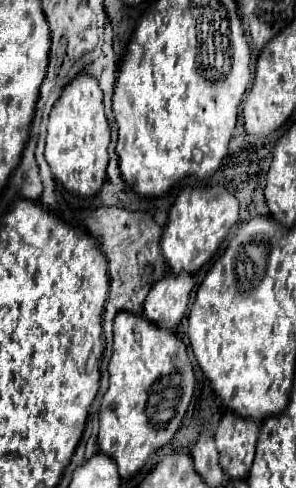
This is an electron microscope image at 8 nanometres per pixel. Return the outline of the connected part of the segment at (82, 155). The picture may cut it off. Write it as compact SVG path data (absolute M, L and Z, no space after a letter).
M80 74L64 90L54 104L48 130L46 130L46 162L52 168L56 180L70 192L80 196L94 196L104 180L108 166L108 144L110 144L110 124L104 116L102 90L94 76Z

